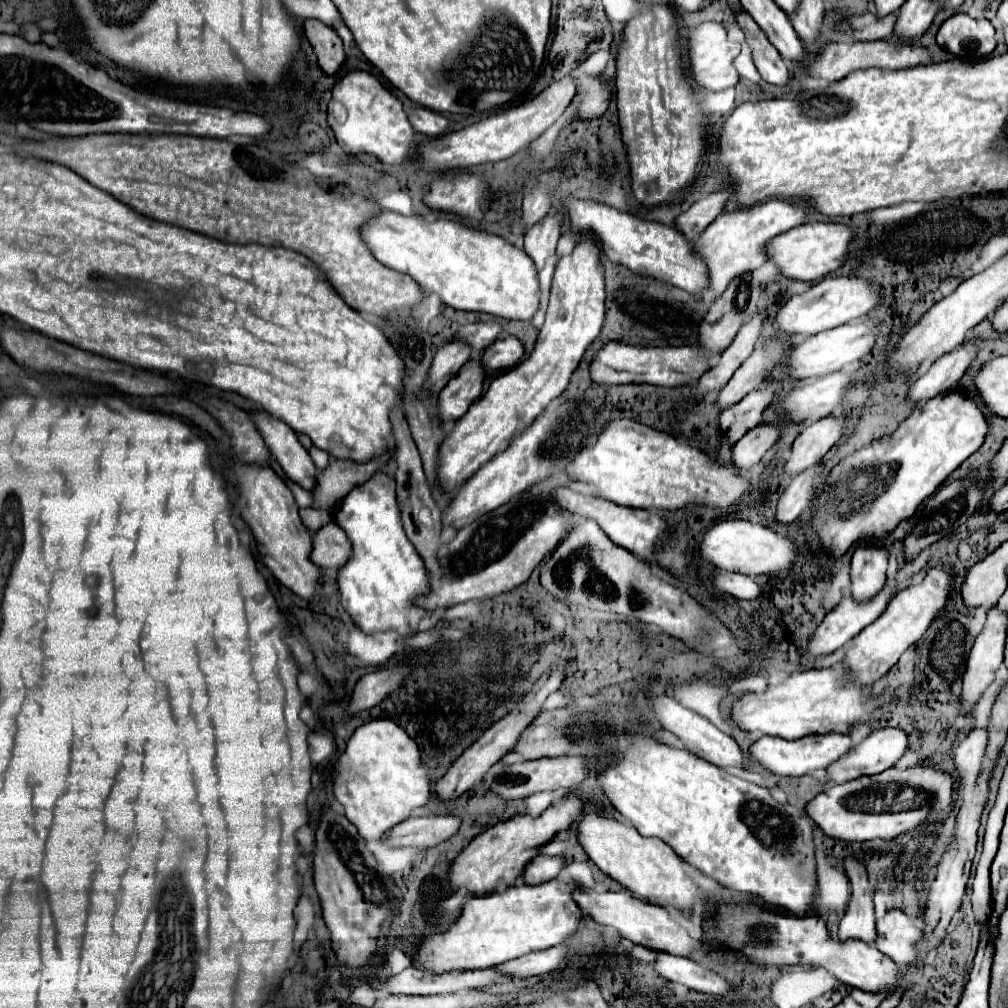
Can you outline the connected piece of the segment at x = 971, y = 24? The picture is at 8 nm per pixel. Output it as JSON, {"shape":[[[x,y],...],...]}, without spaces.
{"shape":[[[953,14],[945,20],[937,34],[937,44],[965,62],[979,62],[987,58],[997,42],[995,28],[989,20],[975,20],[967,14]]]}

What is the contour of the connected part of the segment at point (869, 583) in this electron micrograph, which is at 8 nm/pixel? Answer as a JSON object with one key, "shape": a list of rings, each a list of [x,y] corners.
{"shape":[[[861,544],[851,560],[851,596],[857,602],[873,598],[885,586],[887,552]]]}

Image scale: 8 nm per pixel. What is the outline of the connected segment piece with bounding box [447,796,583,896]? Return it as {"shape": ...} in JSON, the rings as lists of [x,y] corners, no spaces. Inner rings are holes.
{"shape":[[[567,796],[561,802],[549,806],[539,818],[515,816],[507,822],[491,826],[489,830],[475,836],[451,862],[449,874],[447,874],[449,886],[453,890],[465,888],[471,896],[485,896],[485,894],[491,894],[499,886],[499,882],[505,882],[507,886],[511,886],[515,878],[521,874],[525,878],[525,884],[533,884],[533,886],[557,878],[561,866],[565,864],[561,856],[537,856],[537,852],[527,852],[527,850],[539,848],[547,844],[557,832],[567,830],[581,812],[583,812],[583,800],[577,796]]]}

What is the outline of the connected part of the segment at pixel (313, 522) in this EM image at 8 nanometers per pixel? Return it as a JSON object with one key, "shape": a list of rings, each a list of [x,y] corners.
{"shape":[[[307,508],[307,510],[301,510],[301,520],[303,520],[303,524],[307,524],[307,528],[309,528],[311,532],[315,532],[315,530],[321,528],[323,524],[331,522],[331,512]]]}

